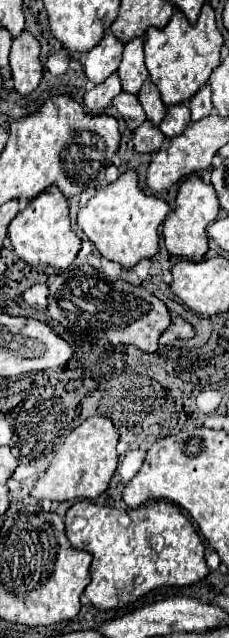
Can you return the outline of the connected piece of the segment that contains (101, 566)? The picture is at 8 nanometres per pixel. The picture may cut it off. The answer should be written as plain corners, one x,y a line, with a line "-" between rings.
79,501
67,511
65,524
71,545
93,555
91,583
85,597
101,611
135,603
157,587
193,585
209,573
201,537
175,503
155,501
137,509
117,511

